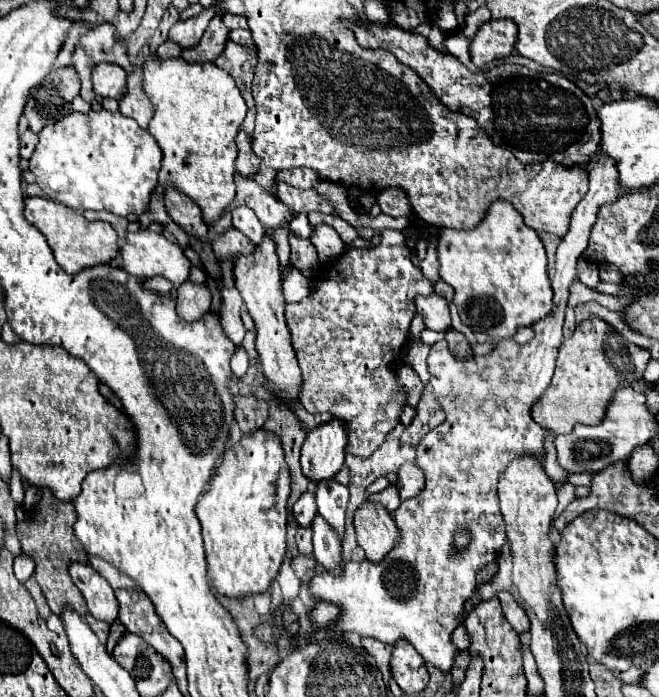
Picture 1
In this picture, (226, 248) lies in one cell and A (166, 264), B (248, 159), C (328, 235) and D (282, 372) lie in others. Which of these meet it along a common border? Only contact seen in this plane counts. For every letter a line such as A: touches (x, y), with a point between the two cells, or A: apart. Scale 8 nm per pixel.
A: apart
B: apart
C: apart
D: touches (244, 254)

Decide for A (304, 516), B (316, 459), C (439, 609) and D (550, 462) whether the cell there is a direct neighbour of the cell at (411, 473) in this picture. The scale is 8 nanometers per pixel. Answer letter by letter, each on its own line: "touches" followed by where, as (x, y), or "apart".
A: apart
B: apart
C: touches (422, 485)
D: apart

